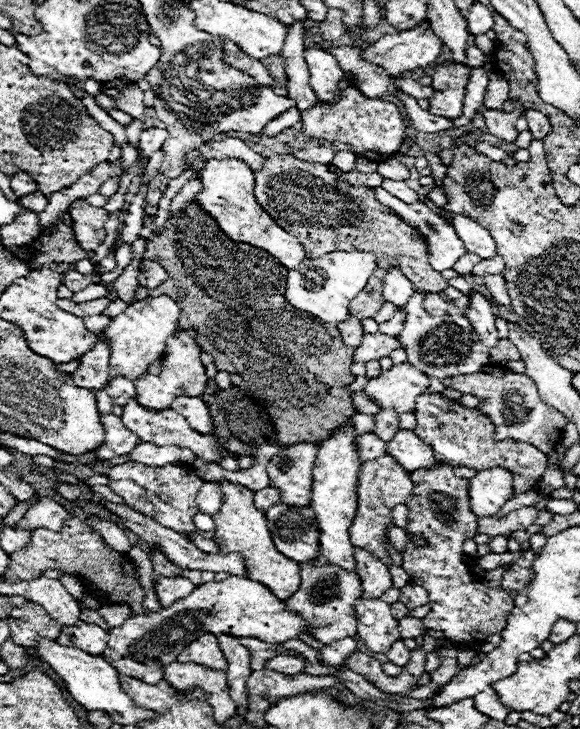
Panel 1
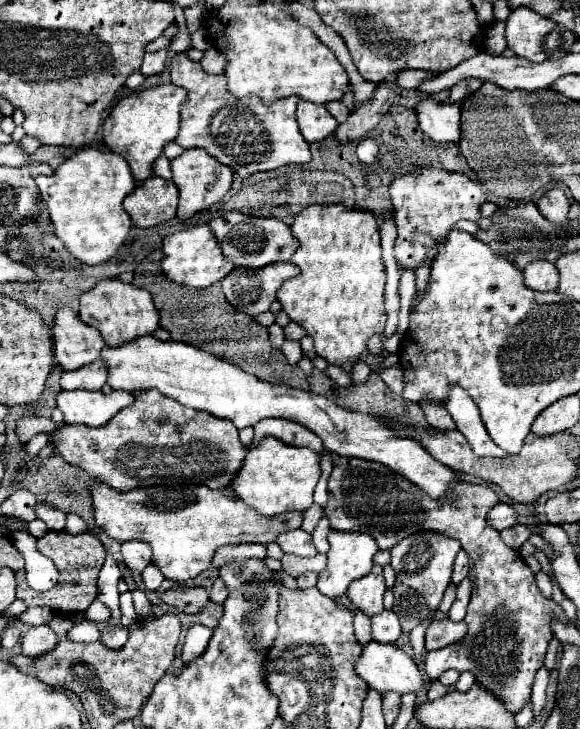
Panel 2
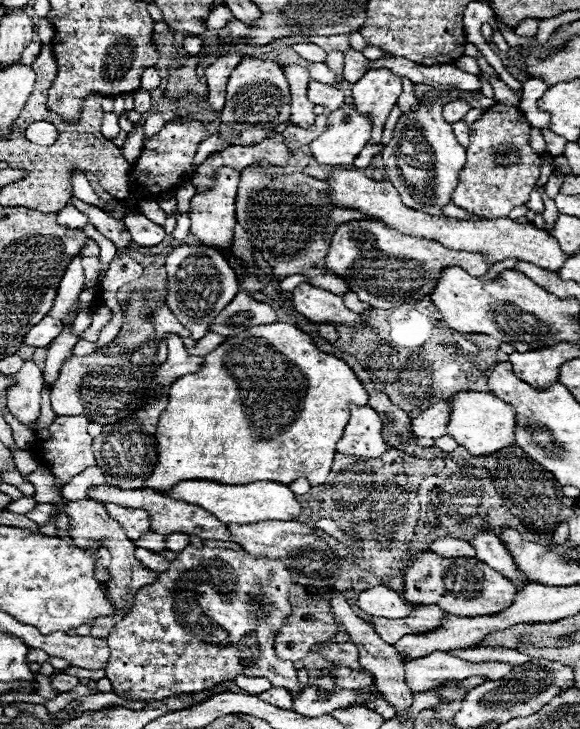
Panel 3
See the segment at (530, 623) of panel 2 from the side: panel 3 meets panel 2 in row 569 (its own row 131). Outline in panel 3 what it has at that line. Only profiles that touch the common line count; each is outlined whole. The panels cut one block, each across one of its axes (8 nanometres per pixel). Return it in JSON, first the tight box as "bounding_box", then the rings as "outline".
{"bounding_box":[452,104,542,218],"outline":[[[496,104],[470,126],[470,146],[466,164],[458,172],[458,186],[452,190],[452,202],[476,216],[506,218],[512,208],[524,206],[540,178],[542,158],[528,144],[530,124],[516,106]]]}

